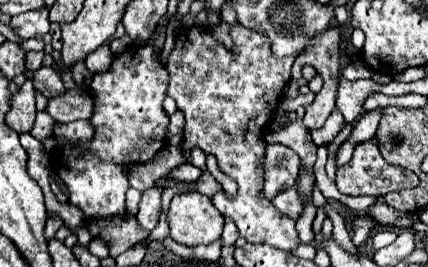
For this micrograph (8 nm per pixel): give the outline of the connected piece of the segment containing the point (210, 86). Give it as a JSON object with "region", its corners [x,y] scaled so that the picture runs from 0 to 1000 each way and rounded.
{"region":[[[565,94],[537,101],[537,139],[551,161],[551,206],[495,139],[486,101],[444,101],[416,109],[407,184],[393,213],[393,341],[411,378],[416,416],[430,423],[430,498],[421,558],[435,596],[444,596],[444,566],[467,551],[481,581],[500,581],[509,633],[556,685],[556,723],[547,738],[519,723],[495,730],[495,760],[505,783],[537,813],[561,888],[584,910],[626,910],[659,940],[682,940],[701,918],[687,820],[659,805],[636,753],[626,753],[612,723],[617,693],[617,566],[621,528],[612,491],[631,476],[650,386],[659,371],[659,341],[678,303],[678,251],[687,236],[682,213],[640,213],[626,169],[626,139],[607,116],[570,109]]]}

